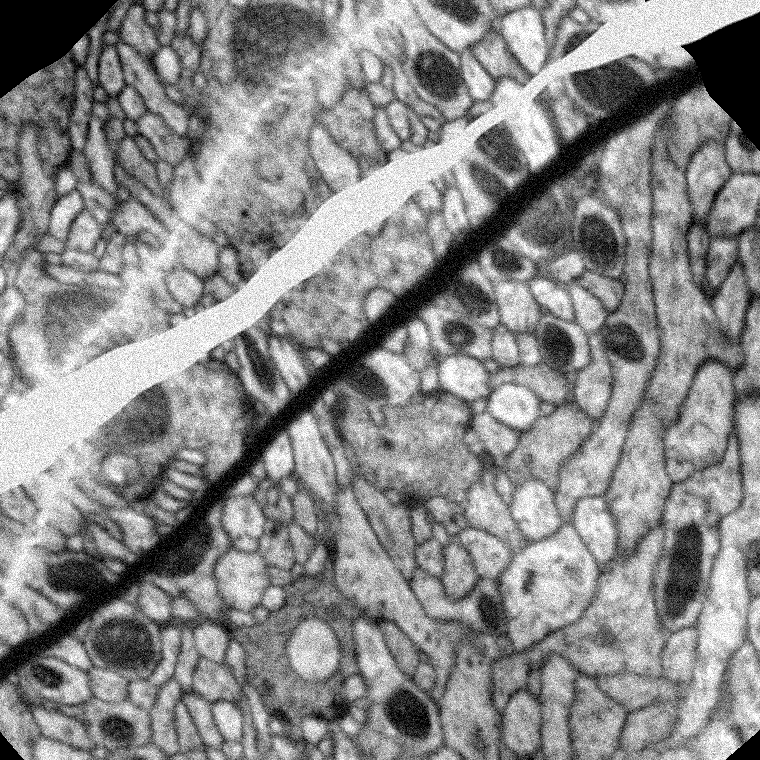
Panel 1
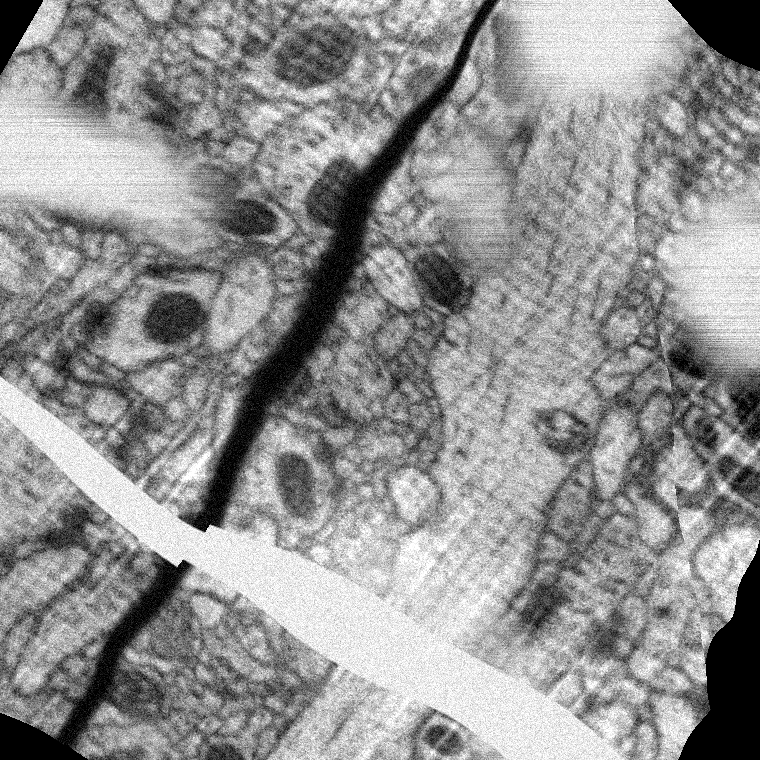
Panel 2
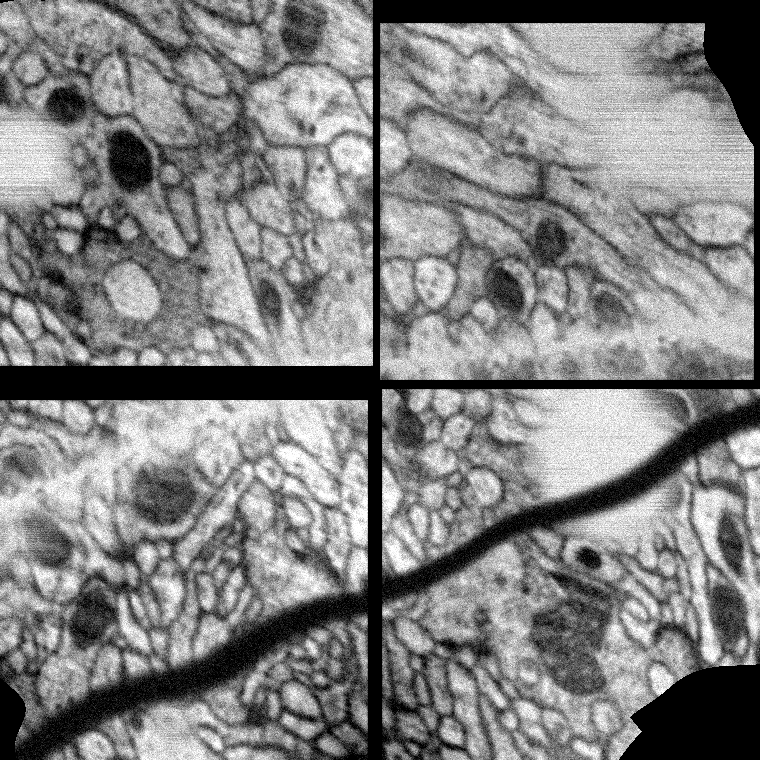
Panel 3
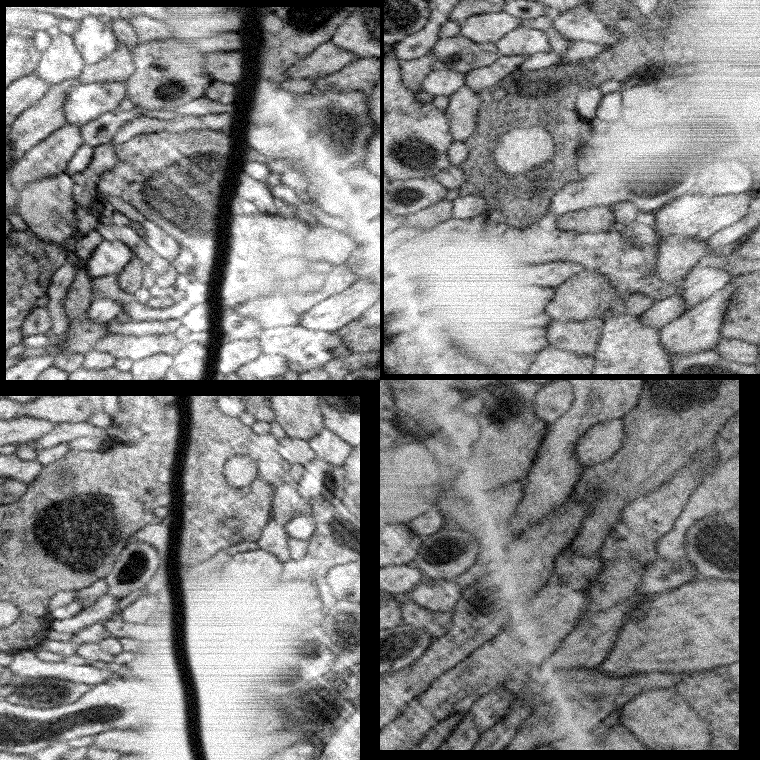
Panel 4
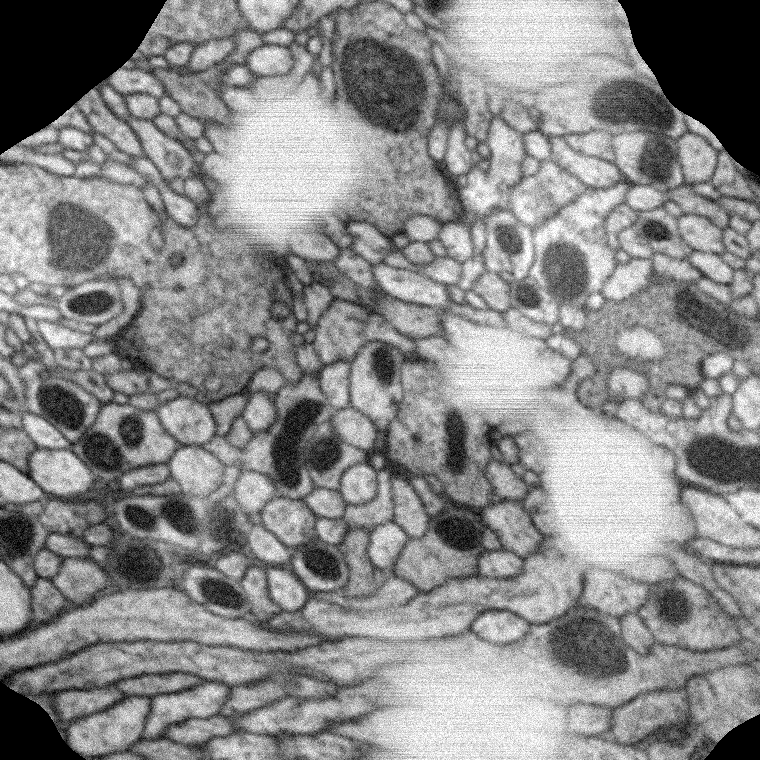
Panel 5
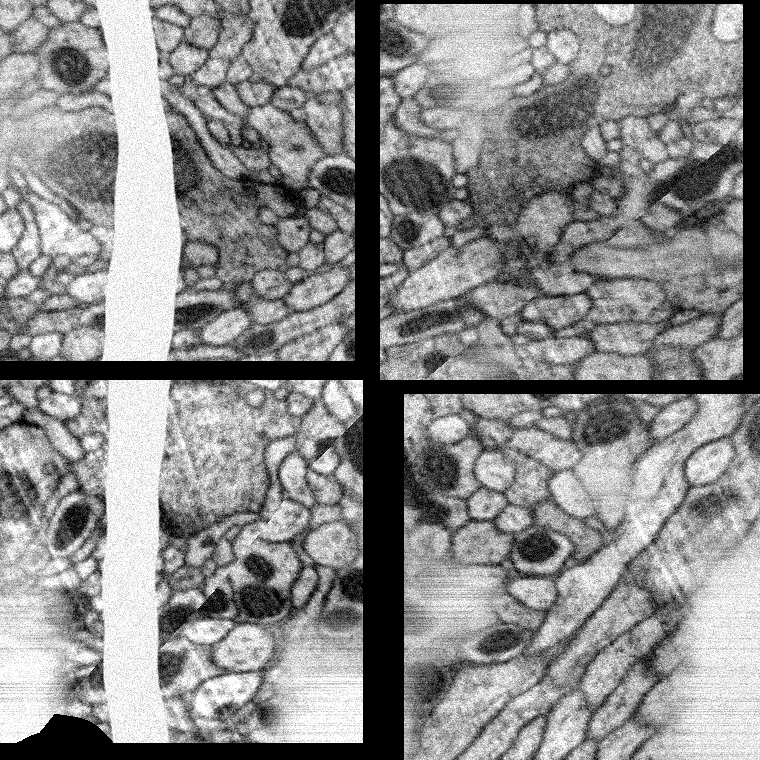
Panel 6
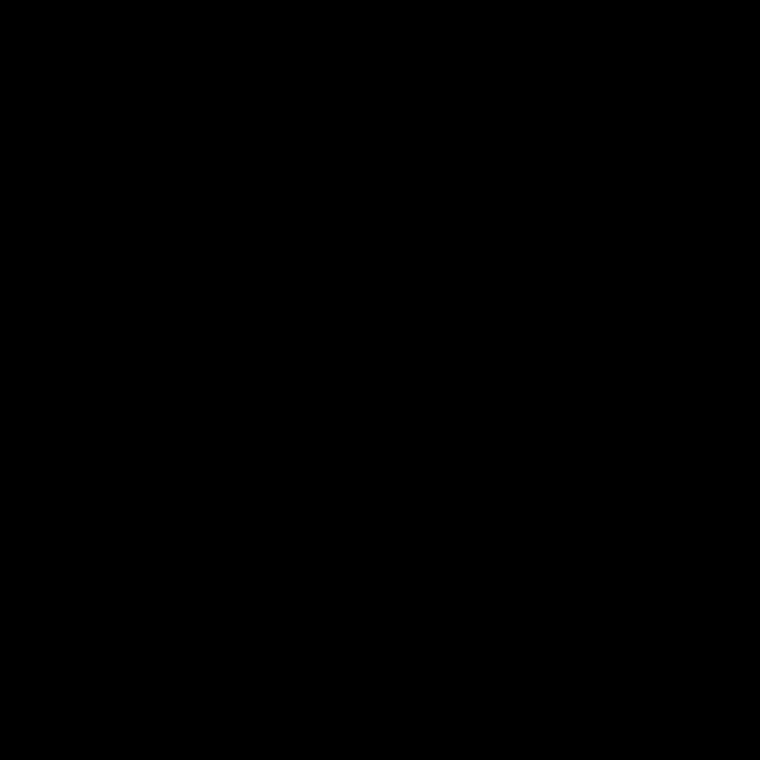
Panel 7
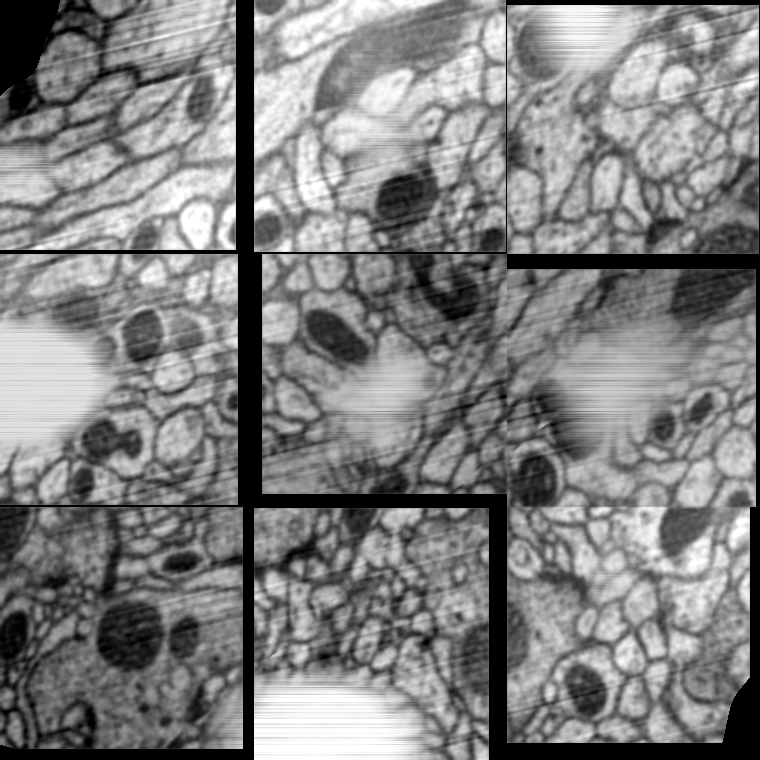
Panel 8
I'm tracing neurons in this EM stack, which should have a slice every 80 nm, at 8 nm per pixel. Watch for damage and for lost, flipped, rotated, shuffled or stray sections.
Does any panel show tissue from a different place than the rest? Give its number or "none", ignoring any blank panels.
2

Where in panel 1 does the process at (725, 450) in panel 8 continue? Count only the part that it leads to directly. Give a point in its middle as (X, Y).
(106, 684)

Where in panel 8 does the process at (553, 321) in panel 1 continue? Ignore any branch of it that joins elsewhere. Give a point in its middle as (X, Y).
(258, 225)

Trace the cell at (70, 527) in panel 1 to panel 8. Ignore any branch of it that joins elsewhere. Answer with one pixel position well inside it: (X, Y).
(611, 625)

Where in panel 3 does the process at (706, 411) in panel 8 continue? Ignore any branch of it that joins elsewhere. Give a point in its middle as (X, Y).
(21, 354)

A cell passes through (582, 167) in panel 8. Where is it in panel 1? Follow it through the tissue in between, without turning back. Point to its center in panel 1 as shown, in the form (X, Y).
(406, 654)

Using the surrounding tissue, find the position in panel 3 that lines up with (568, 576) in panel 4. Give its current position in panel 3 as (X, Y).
(519, 136)

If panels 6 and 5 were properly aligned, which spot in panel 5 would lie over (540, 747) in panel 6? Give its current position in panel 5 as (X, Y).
(172, 693)

